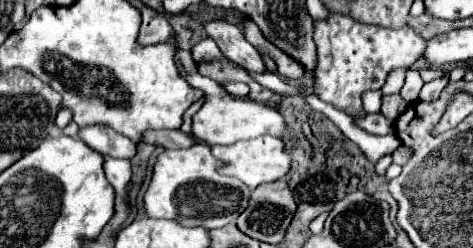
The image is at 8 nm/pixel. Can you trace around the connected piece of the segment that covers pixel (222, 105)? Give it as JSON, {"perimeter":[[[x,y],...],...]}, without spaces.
{"perimeter":[[[180,49],[176,53],[176,61],[178,61],[178,71],[182,73],[182,77],[186,77],[186,81],[190,81],[190,85],[196,85],[198,89],[202,89],[204,95],[206,95],[204,107],[192,117],[192,133],[200,141],[204,141],[208,145],[232,145],[234,141],[254,139],[254,137],[260,137],[260,135],[274,135],[274,137],[290,139],[290,135],[284,129],[284,119],[282,119],[282,115],[278,113],[276,107],[270,107],[266,103],[256,103],[252,99],[238,99],[238,97],[228,95],[212,79],[202,77],[198,73],[190,51]]]}

